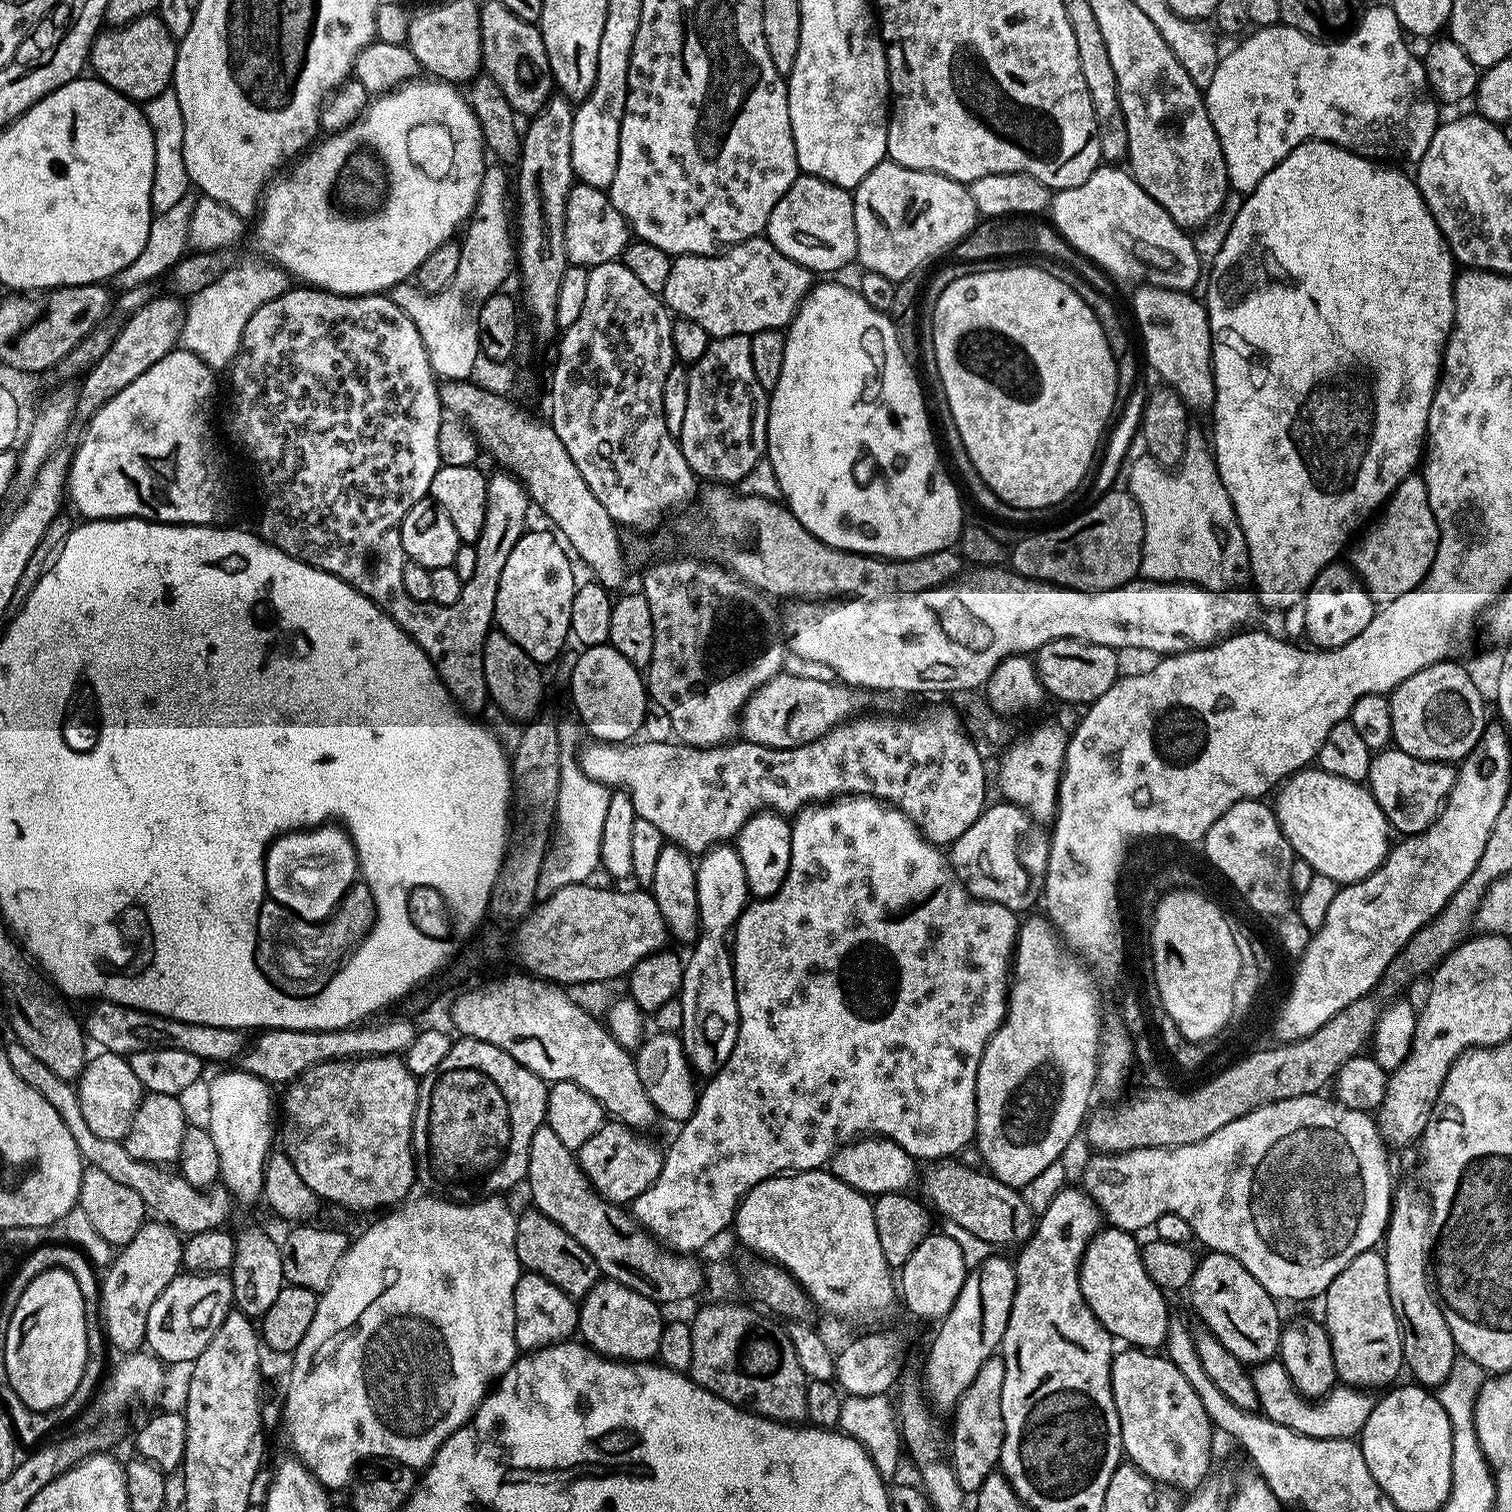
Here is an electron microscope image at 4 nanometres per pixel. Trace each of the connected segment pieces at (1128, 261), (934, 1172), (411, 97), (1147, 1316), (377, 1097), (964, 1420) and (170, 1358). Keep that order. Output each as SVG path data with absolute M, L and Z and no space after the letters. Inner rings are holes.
M1101 166L1094 169L1086 182L1073 188L1059 189L1050 200L1051 227L1059 232L1079 255L1081 252L1084 258L1117 281L1140 280L1136 282L1143 282L1153 288L1191 293L1192 287L1202 280L1202 265L1200 255L1196 252L1195 239L1185 229L1180 228L1178 222L1174 222L1174 218L1170 218L1170 214L1166 214L1166 210L1158 206L1158 202L1154 202L1150 194L1146 194L1146 190L1142 190L1142 186L1138 186L1131 171L1121 168Z
M945 1158L929 1163L925 1172L923 1169L922 1184L924 1180L924 1192L929 1200L927 1203L933 1209L936 1207L944 1220L952 1220L962 1226L962 1230L970 1230L974 1238L990 1246L1023 1245L1024 1241L1032 1237L1034 1227L1034 1208L1029 1201L1028 1204L1024 1201L1025 1193L995 1180L979 1167L967 1168L958 1161L956 1158Z
M413 78L393 88L390 92L377 95L368 107L356 117L353 124L325 135L328 137L324 141L321 139L319 142L313 143L287 171L277 175L269 183L258 208L260 221L256 224L256 244L260 247L261 254L264 255L261 257L267 258L289 277L297 276L300 279L297 281L304 286L322 288L326 292L333 292L339 296L384 294L396 284L405 283L409 278L415 277L422 262L426 262L426 258L430 258L430 254L434 254L434 250L449 243L455 237L452 235L455 234L456 228L460 230L468 224L478 202L479 188L482 186L486 167L486 160L484 160L486 149L482 130L478 126L478 118L474 114L471 104L468 103L467 95L457 85L435 78L420 79Z
M1111 1226L1101 1227L1096 1237L1086 1246L1084 1257L1080 1263L1080 1289L1090 1306L1090 1310L1098 1318L1098 1322L1117 1341L1125 1340L1128 1346L1145 1350L1156 1350L1163 1345L1168 1333L1168 1304L1165 1293L1154 1282L1150 1282L1150 1274L1146 1274L1146 1266L1142 1266L1140 1257L1141 1245L1136 1244L1137 1237L1131 1232Z
M399 1055L394 1056L359 1056L356 1060L331 1060L322 1062L310 1070L303 1072L297 1080L287 1085L288 1097L282 1100L282 1140L284 1145L282 1151L285 1156L294 1162L294 1170L314 1195L320 1197L321 1201L338 1204L342 1208L350 1208L354 1212L372 1212L375 1208L388 1210L393 1206L409 1199L412 1184L417 1183L416 1178L416 1157L412 1151L412 1123L418 1106L418 1094L420 1085L417 1077L412 1077L412 1072L403 1064Z
M997 1354L986 1362L982 1362L982 1370L978 1370L966 1392L958 1398L952 1416L952 1440L950 1436L950 1463L954 1470L954 1478L958 1478L958 1486L966 1494L974 1494L982 1486L982 1482L997 1471L1002 1442L1004 1441L1004 1423L1002 1422L1002 1382L1006 1382L1006 1366L1003 1355Z
M181 1273L171 1280L150 1308L145 1343L149 1351L167 1365L190 1364L209 1345L233 1306L233 1284L227 1275Z

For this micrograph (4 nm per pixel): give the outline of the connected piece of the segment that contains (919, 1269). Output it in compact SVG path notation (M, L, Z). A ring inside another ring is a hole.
M929 1234L906 1258L904 1267L898 1272L898 1296L914 1315L920 1320L939 1322L954 1306L962 1290L962 1282L968 1277L968 1267L964 1264L962 1250L954 1238L943 1234Z

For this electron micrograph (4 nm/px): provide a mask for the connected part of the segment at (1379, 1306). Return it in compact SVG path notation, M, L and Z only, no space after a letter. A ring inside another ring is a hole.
M1376 1250L1358 1254L1358 1258L1354 1258L1354 1262L1330 1282L1322 1303L1322 1323L1328 1329L1337 1377L1345 1385L1361 1390L1383 1389L1391 1385L1400 1368L1402 1372L1405 1362L1400 1323L1390 1302L1383 1255Z

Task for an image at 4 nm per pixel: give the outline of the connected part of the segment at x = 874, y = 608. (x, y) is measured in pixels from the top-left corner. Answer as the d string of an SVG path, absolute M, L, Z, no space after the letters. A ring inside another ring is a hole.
M984 566L969 584L961 582L949 582L906 596L883 596L877 600L857 600L855 598L833 598L830 600L810 600L807 602L793 603L793 608L783 613L782 620L786 625L786 648L789 653L801 656L812 664L825 664L831 675L837 681L850 684L854 688L863 688L876 692L968 692L971 688L983 689L984 684L994 674L994 666L1002 662L1007 656L1021 654L1034 654L1046 642L1051 640L1081 640L1087 644L1098 646L1110 646L1117 650L1123 648L1145 648L1148 652L1160 652L1161 657L1176 656L1180 652L1192 652L1196 648L1206 648L1209 644L1215 644L1221 638L1231 636L1241 630L1247 629L1248 624L1256 616L1258 601L1255 591L1248 590L1225 590L1214 592L1211 588L1202 588L1199 584L1187 582L1153 582L1143 578L1137 578L1131 584L1123 584L1120 588L1111 588L1101 592L1083 592L1077 588L1061 588L1058 584L1046 584L1039 580L1027 580L1014 571L1004 566Z

